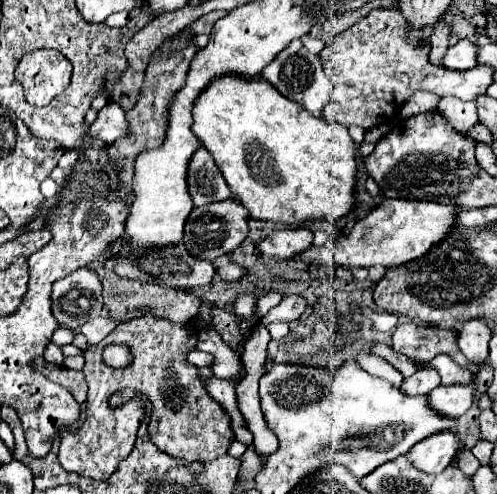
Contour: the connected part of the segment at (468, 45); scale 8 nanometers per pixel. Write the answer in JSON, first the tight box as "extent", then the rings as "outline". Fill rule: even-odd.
{"extent":[443,40,479,70],"outline":[[[459,40],[455,46],[449,46],[443,66],[451,70],[469,70],[477,66],[479,46],[471,40]]]}

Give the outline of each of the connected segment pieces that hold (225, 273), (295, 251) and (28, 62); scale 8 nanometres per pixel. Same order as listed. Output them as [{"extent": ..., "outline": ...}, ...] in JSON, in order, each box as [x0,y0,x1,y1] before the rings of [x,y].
[{"extent":[217,264,247,282],"outline":[[[237,264],[221,266],[221,268],[217,268],[217,272],[219,272],[219,274],[221,274],[221,278],[223,278],[223,280],[227,280],[227,282],[239,282],[241,278],[245,278],[245,276],[247,276],[247,272],[245,272],[241,266],[237,266]]]},{"extent":[259,228,313,262],"outline":[[[297,228],[297,230],[281,230],[271,232],[261,244],[259,244],[259,256],[273,256],[281,262],[297,258],[301,252],[309,250],[313,246],[313,234],[309,230]]]},{"extent":[15,50,71,106],"outline":[[[35,50],[21,58],[15,77],[25,88],[25,98],[31,104],[43,106],[67,88],[71,64],[55,50]]]}]

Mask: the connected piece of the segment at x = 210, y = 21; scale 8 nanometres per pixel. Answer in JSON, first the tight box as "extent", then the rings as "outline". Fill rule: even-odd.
{"extent":[187,10,227,34],"outline":[[[217,10],[217,12],[209,12],[209,14],[205,14],[205,16],[201,16],[201,18],[197,18],[187,30],[191,30],[191,34],[211,34],[211,30],[213,30],[213,24],[219,20],[219,18],[223,18],[227,14],[227,10]]]}

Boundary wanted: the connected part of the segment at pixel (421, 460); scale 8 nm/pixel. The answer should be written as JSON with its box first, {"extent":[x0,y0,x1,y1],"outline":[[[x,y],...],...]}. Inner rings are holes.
{"extent":[407,432,459,474],"outline":[[[455,432],[451,434],[433,434],[427,438],[427,442],[419,442],[419,446],[413,446],[407,452],[409,462],[427,472],[427,474],[439,474],[443,468],[447,468],[455,454],[459,450],[459,440]]]}

